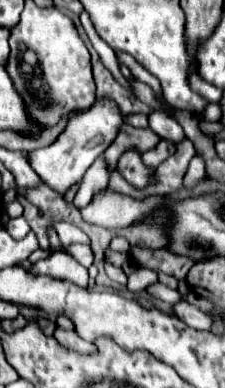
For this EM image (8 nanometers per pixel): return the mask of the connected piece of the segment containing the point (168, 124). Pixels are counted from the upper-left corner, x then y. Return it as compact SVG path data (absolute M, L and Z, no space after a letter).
M153 111L149 116L149 128L161 139L177 143L186 138L182 127L163 111Z

